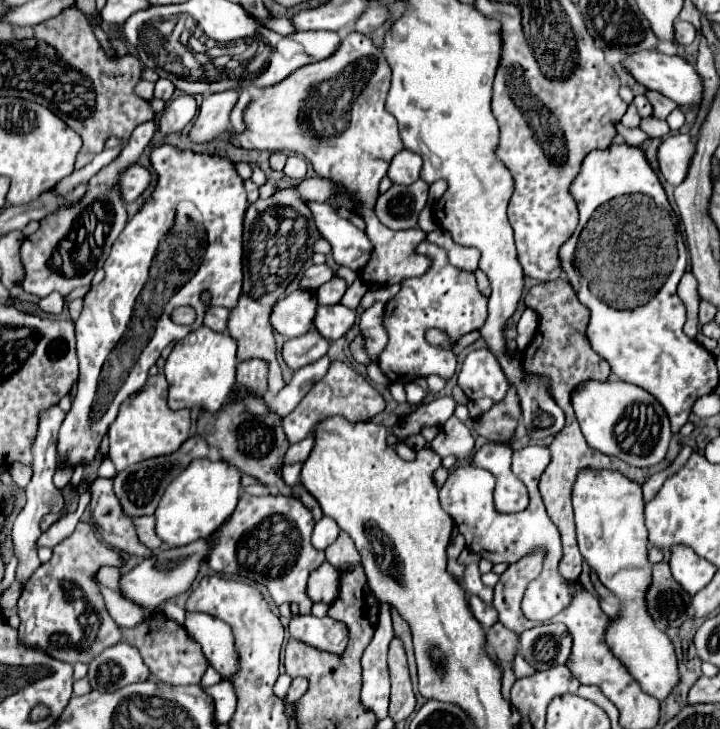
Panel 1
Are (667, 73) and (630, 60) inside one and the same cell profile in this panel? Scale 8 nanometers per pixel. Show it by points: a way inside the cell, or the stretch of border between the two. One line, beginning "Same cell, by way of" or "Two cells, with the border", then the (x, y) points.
Same cell, by way of (642, 71)

